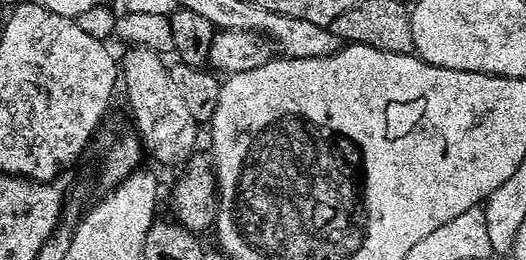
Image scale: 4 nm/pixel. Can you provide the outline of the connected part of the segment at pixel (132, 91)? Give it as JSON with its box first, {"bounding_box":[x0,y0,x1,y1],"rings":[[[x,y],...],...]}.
{"bounding_box":[122,46,198,164],"rings":[[[129,46],[122,55],[122,91],[132,110],[132,123],[143,150],[148,151],[160,163],[183,164],[197,150],[196,130],[198,124],[190,117],[190,109],[182,101],[174,81],[170,81],[170,67],[163,63],[161,52],[145,47]]]}

